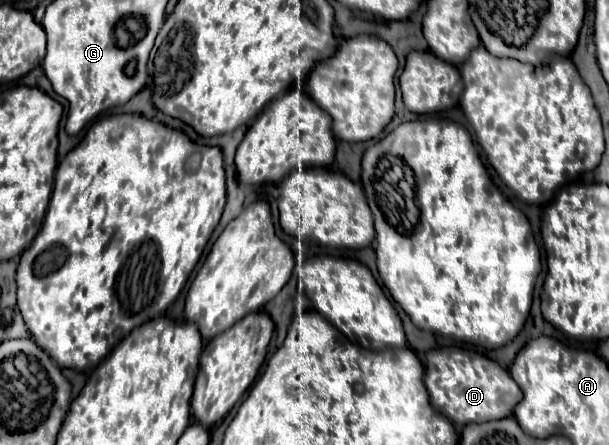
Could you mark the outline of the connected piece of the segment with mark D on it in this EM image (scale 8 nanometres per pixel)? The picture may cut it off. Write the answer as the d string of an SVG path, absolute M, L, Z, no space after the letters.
M432 348L426 352L424 384L430 394L432 406L454 424L486 422L494 418L512 416L514 406L522 400L522 390L514 378L498 362L472 350Z

